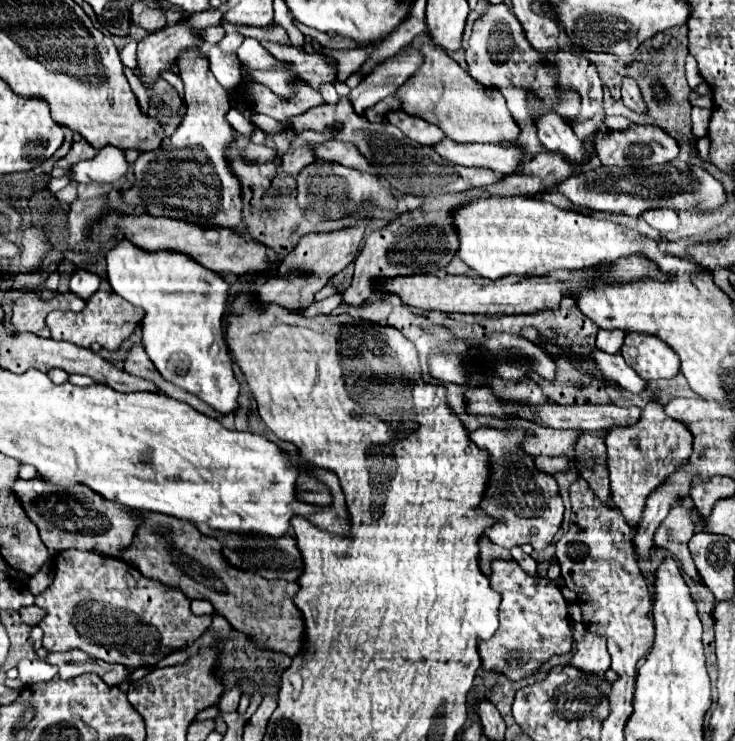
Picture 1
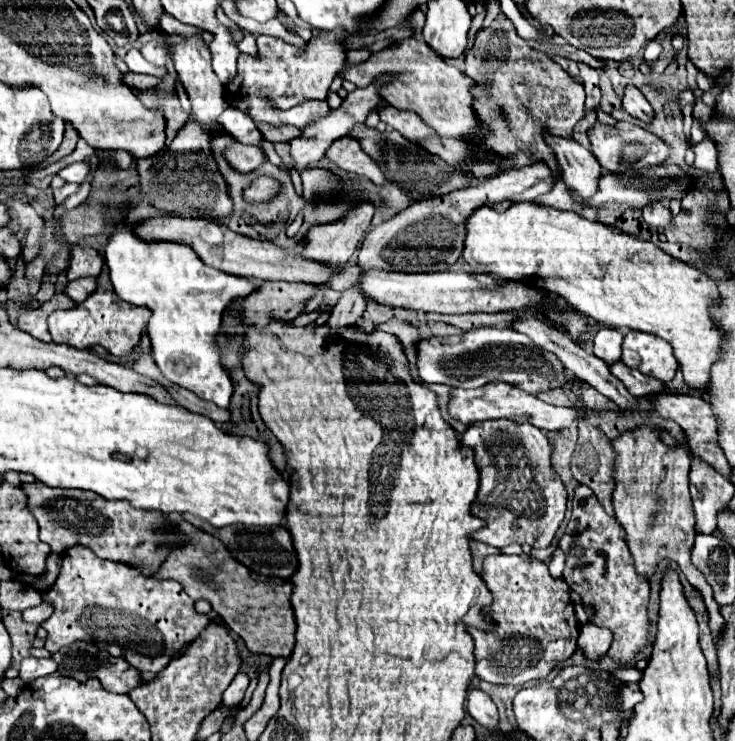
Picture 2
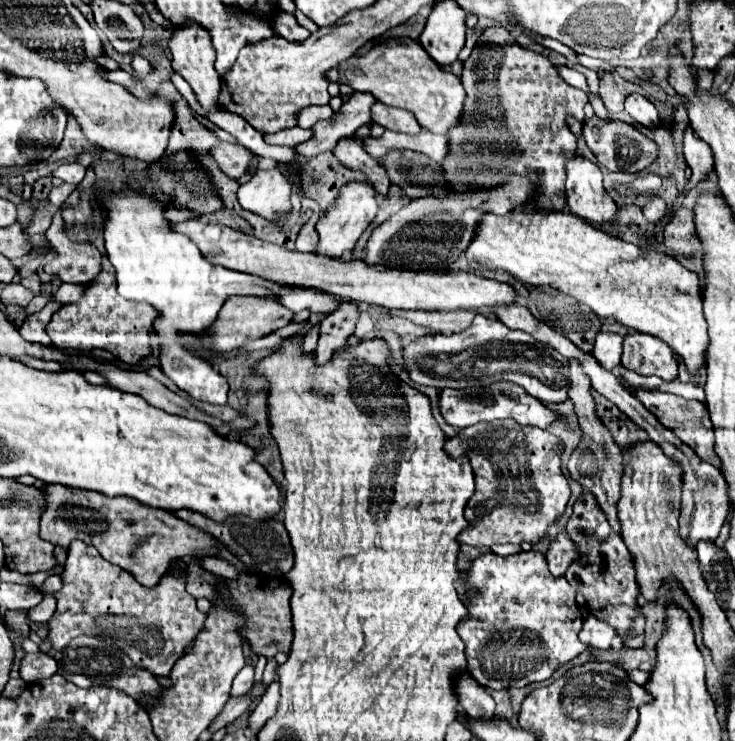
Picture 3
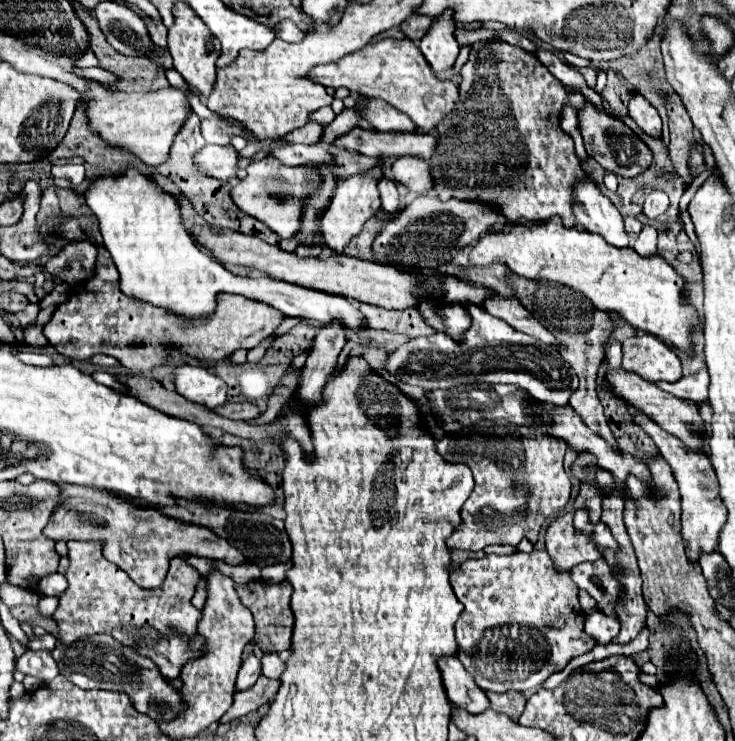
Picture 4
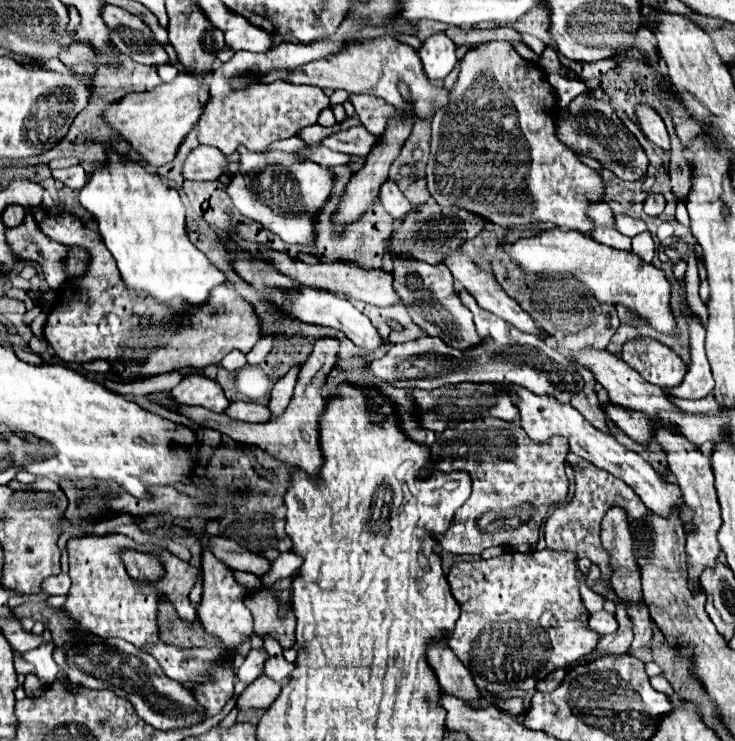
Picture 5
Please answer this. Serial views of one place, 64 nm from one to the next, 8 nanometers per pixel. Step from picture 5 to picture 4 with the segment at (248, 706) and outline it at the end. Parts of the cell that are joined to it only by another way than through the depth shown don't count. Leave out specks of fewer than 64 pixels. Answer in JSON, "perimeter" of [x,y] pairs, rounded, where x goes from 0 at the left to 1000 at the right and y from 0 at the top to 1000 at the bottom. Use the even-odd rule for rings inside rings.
{"perimeter":[[[354,912],[343,928],[321,934],[318,950],[310,955],[310,961],[302,966],[299,974],[321,972],[337,961],[351,958],[359,950],[367,950],[378,934],[378,926],[381,926],[381,918],[367,918],[362,912]]]}

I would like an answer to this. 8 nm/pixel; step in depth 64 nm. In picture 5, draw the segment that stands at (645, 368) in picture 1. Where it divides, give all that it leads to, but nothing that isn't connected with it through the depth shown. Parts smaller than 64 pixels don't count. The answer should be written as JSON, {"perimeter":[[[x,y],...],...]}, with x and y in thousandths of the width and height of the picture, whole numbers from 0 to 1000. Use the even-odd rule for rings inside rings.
{"perimeter":[[[865,456],[849,464],[846,486],[879,516],[898,524],[917,524],[931,513],[933,491],[928,483],[890,456]]]}

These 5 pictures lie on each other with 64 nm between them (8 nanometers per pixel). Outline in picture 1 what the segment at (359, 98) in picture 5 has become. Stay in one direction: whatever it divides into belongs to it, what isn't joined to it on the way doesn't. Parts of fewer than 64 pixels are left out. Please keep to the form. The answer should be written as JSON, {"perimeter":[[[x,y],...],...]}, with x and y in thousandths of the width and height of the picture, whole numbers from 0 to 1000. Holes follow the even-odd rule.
{"perimeter":[[[528,148],[525,151],[525,162],[531,167],[541,170],[555,186],[561,186],[561,189],[566,189],[566,192],[571,192],[577,197],[588,197],[599,186],[604,186],[604,178],[599,178],[599,173],[571,162],[569,157],[550,154],[550,148]]]}

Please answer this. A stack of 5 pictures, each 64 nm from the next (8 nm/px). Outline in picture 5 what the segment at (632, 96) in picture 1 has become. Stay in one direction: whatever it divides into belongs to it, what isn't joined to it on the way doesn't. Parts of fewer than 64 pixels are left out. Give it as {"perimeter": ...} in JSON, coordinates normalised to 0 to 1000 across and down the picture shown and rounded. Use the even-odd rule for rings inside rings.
{"perimeter":[[[868,143],[865,154],[868,154],[871,170],[873,170],[873,178],[879,181],[879,186],[887,194],[893,194],[895,200],[901,200],[903,205],[912,208],[912,186],[909,186],[906,170],[898,162],[898,157],[887,146],[882,146],[882,143]]]}

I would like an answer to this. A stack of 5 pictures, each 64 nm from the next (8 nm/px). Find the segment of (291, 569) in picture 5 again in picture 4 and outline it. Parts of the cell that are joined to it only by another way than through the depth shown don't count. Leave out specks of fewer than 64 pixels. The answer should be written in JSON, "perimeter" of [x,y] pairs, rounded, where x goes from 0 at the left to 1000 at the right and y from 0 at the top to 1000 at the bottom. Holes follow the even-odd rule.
{"perimeter":[[[397,758],[356,767],[356,783],[359,783],[359,785],[370,785],[370,788],[381,788],[381,785],[389,783],[389,769],[392,769],[392,767],[397,767]]]}

